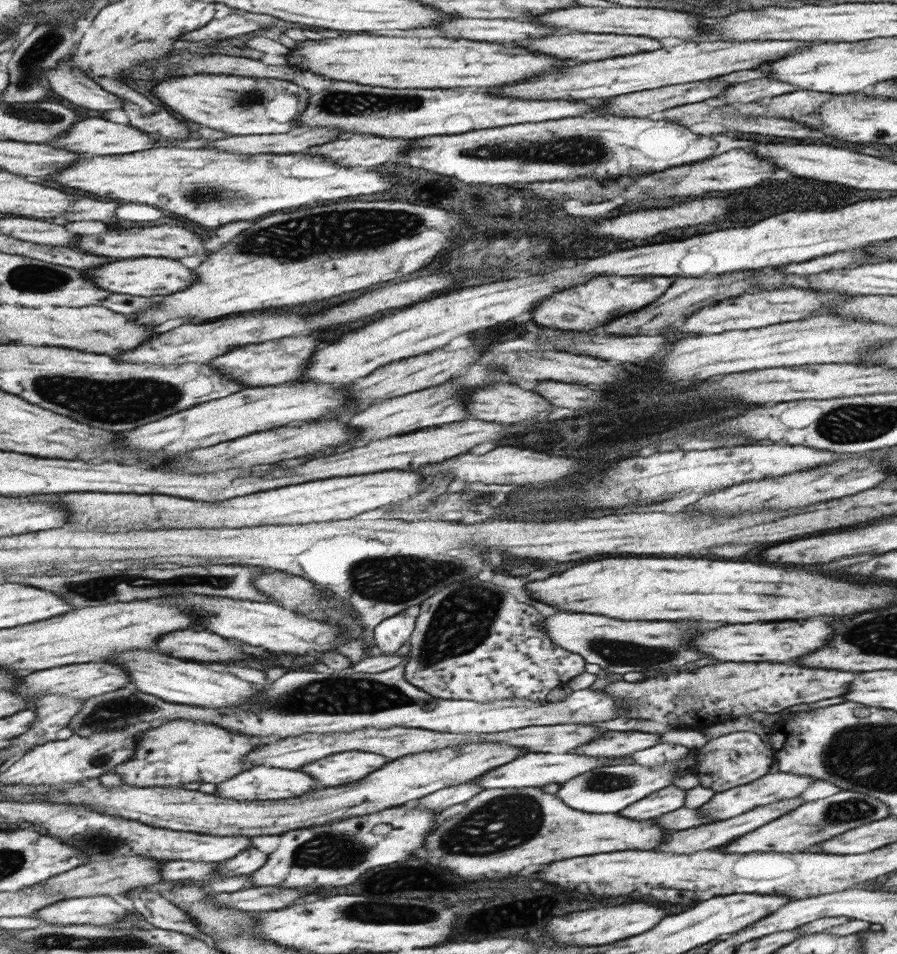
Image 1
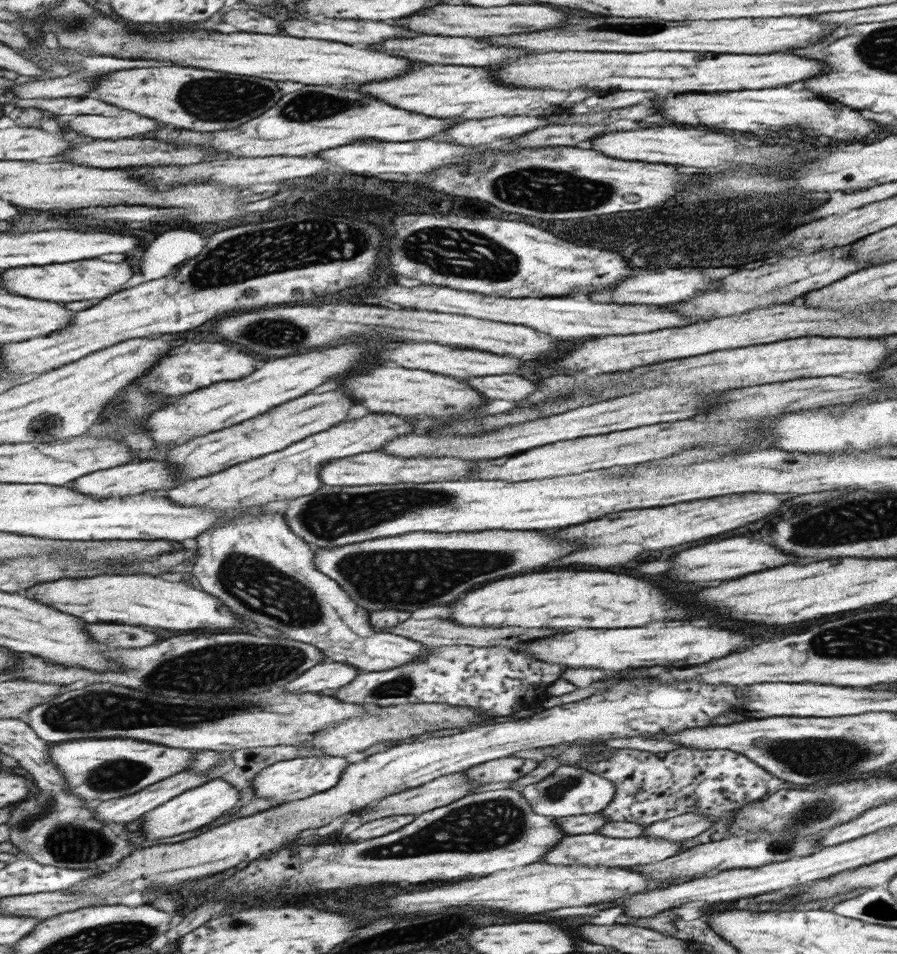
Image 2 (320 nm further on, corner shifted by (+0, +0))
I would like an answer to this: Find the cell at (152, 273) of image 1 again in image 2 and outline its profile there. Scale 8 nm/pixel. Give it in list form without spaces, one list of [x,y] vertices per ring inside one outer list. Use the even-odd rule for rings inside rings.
[[[81,260],[81,262],[69,262],[69,264],[53,264],[53,266],[27,266],[17,270],[5,270],[1,274],[1,286],[9,294],[21,294],[35,300],[51,300],[51,302],[79,302],[79,300],[91,300],[91,298],[107,298],[111,292],[121,290],[123,284],[129,282],[133,276],[133,268],[103,260]]]

